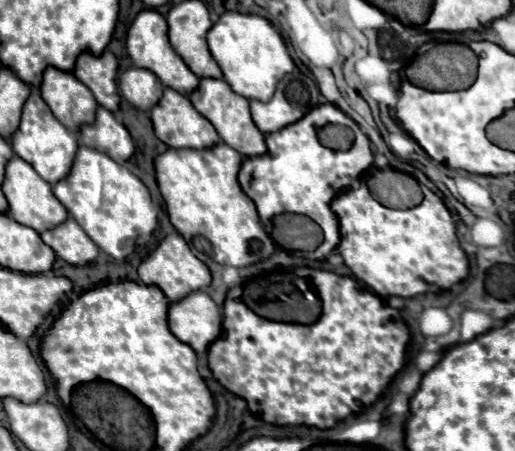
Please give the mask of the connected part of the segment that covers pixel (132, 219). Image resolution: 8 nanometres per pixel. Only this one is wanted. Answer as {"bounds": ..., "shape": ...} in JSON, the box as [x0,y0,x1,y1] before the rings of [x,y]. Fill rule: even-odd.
{"bounds":[52,145,158,259],"shape":[[[84,145],[78,149],[70,173],[52,191],[88,237],[114,259],[124,259],[140,241],[146,243],[158,225],[156,209],[144,183],[106,153]]]}

